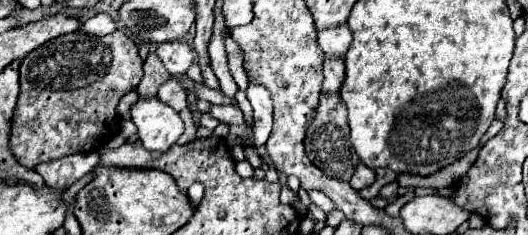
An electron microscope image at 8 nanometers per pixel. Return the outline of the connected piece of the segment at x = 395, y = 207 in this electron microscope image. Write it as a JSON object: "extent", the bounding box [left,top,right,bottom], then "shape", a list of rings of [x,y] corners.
{"extent":[385,191,415,217],"shape":[[[408,191],[405,195],[401,196],[395,202],[388,204],[385,208],[386,212],[392,217],[399,217],[400,209],[415,197],[415,193]]]}

